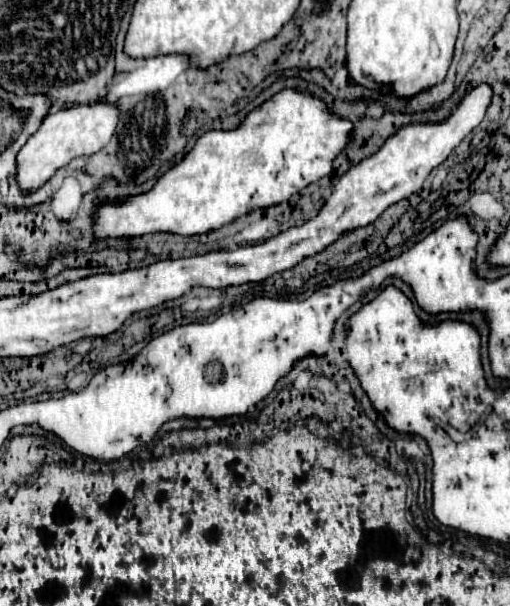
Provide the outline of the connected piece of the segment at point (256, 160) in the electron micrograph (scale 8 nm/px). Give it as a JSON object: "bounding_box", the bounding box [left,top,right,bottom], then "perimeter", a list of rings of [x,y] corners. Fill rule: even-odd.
{"bounding_box":[93,89,351,239],"perimeter":[[[283,89],[273,99],[265,101],[259,109],[251,111],[243,125],[233,131],[209,131],[197,139],[195,149],[163,177],[157,185],[143,195],[131,197],[125,203],[105,203],[97,209],[93,229],[97,239],[107,237],[137,237],[155,231],[177,235],[201,235],[219,229],[251,209],[265,209],[287,201],[309,183],[319,181],[331,173],[331,163],[339,151],[351,141],[351,121],[335,117],[329,109],[309,93]]]}

